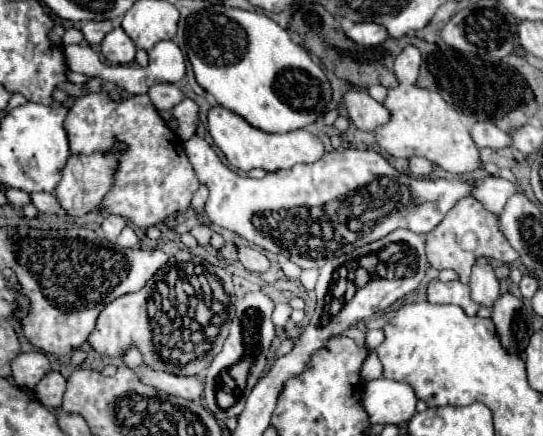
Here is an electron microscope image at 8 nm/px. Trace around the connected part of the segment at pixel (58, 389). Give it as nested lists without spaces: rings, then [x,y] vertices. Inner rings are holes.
[[[51,371],[47,373],[39,385],[35,387],[35,395],[37,399],[47,407],[47,409],[55,409],[61,405],[61,399],[63,399],[63,393],[65,393],[65,377],[57,371]]]

